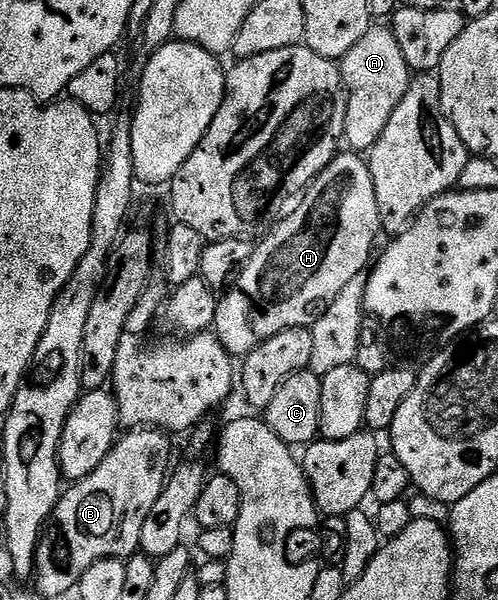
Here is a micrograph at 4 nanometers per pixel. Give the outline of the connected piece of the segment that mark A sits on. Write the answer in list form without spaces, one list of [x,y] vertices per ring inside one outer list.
[[[370,26],[367,34],[363,34],[363,38],[359,38],[359,42],[355,42],[355,46],[351,46],[351,50],[347,50],[347,54],[341,57],[339,67],[345,83],[345,93],[349,95],[344,143],[352,151],[365,154],[375,146],[375,142],[379,142],[379,134],[383,134],[387,122],[391,122],[395,106],[403,102],[411,70],[407,66],[407,58],[403,58],[403,50],[399,50],[399,42],[395,42],[392,27],[389,26]]]

